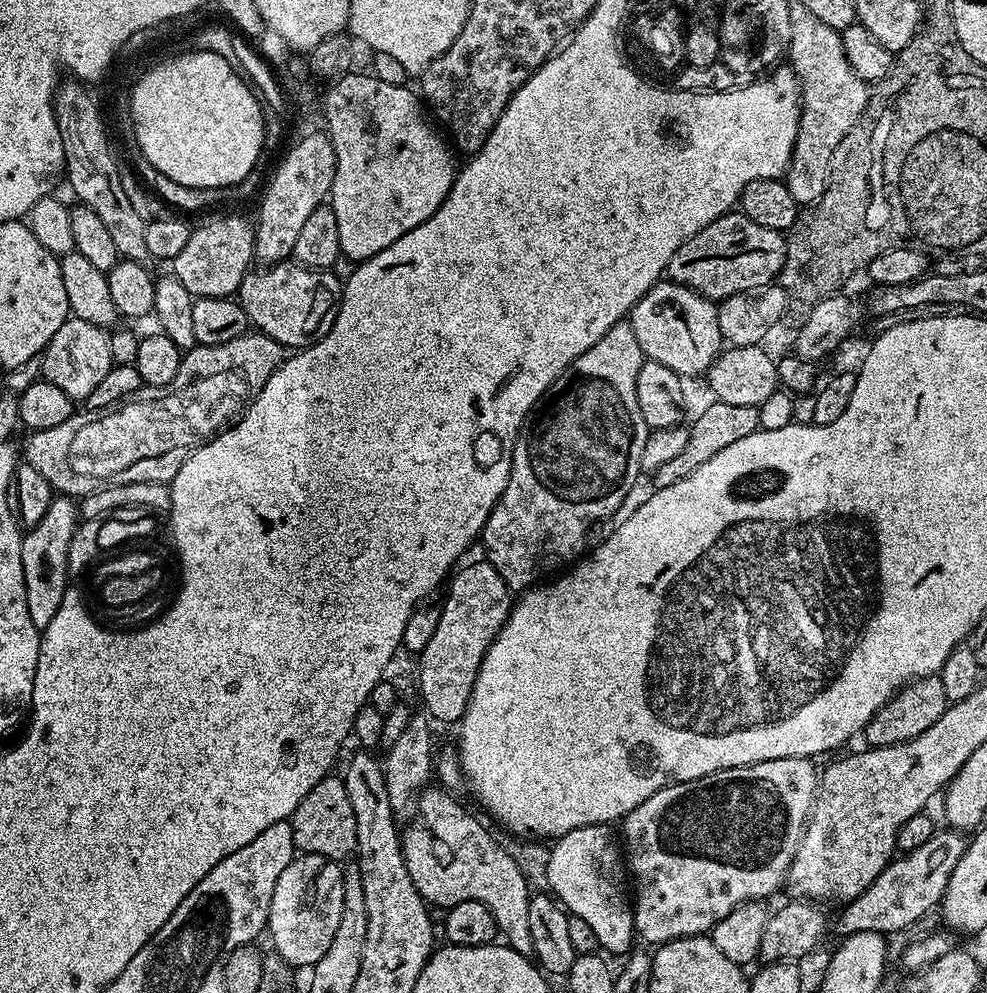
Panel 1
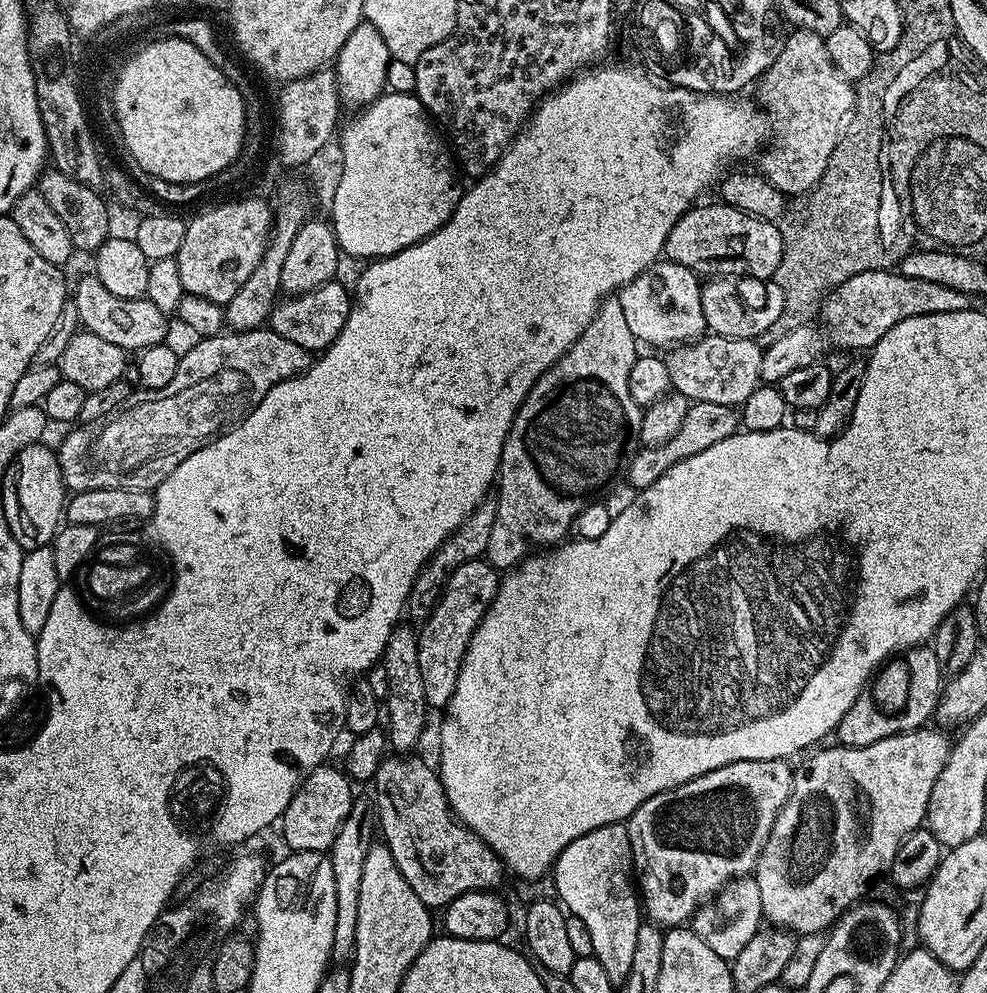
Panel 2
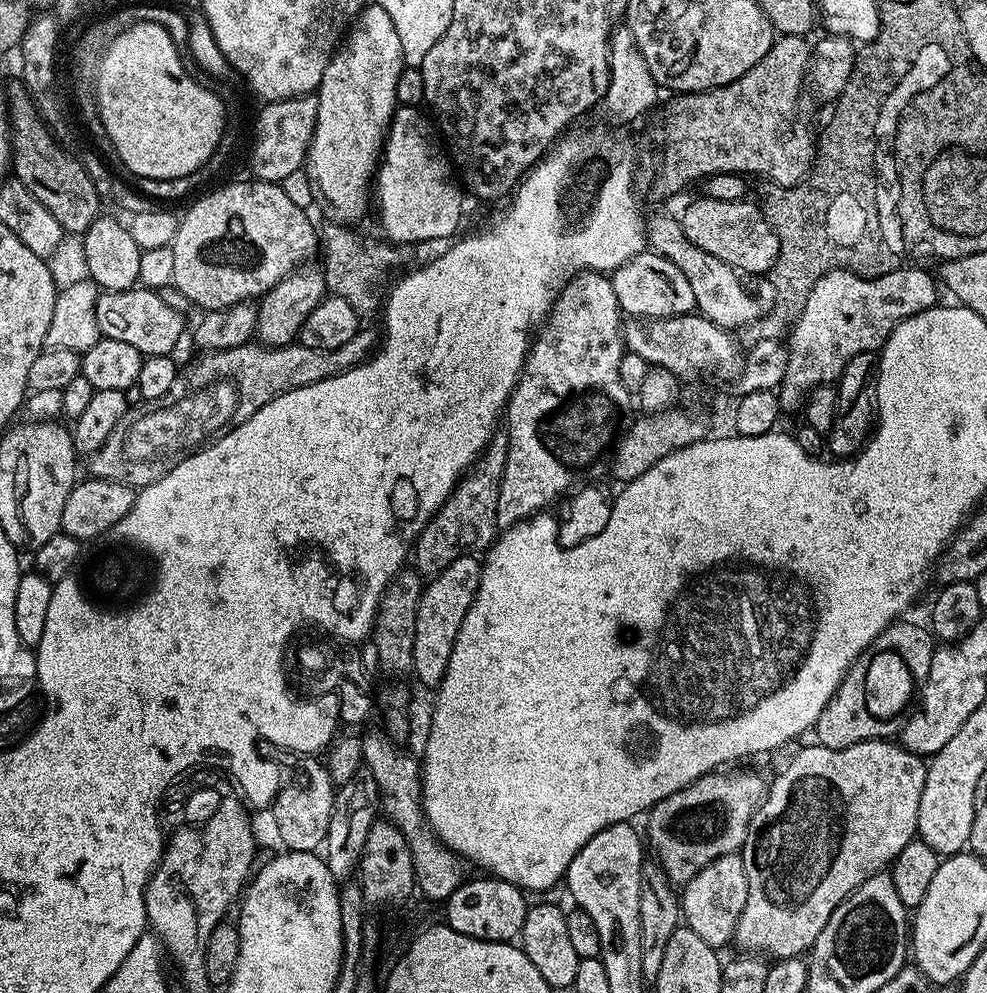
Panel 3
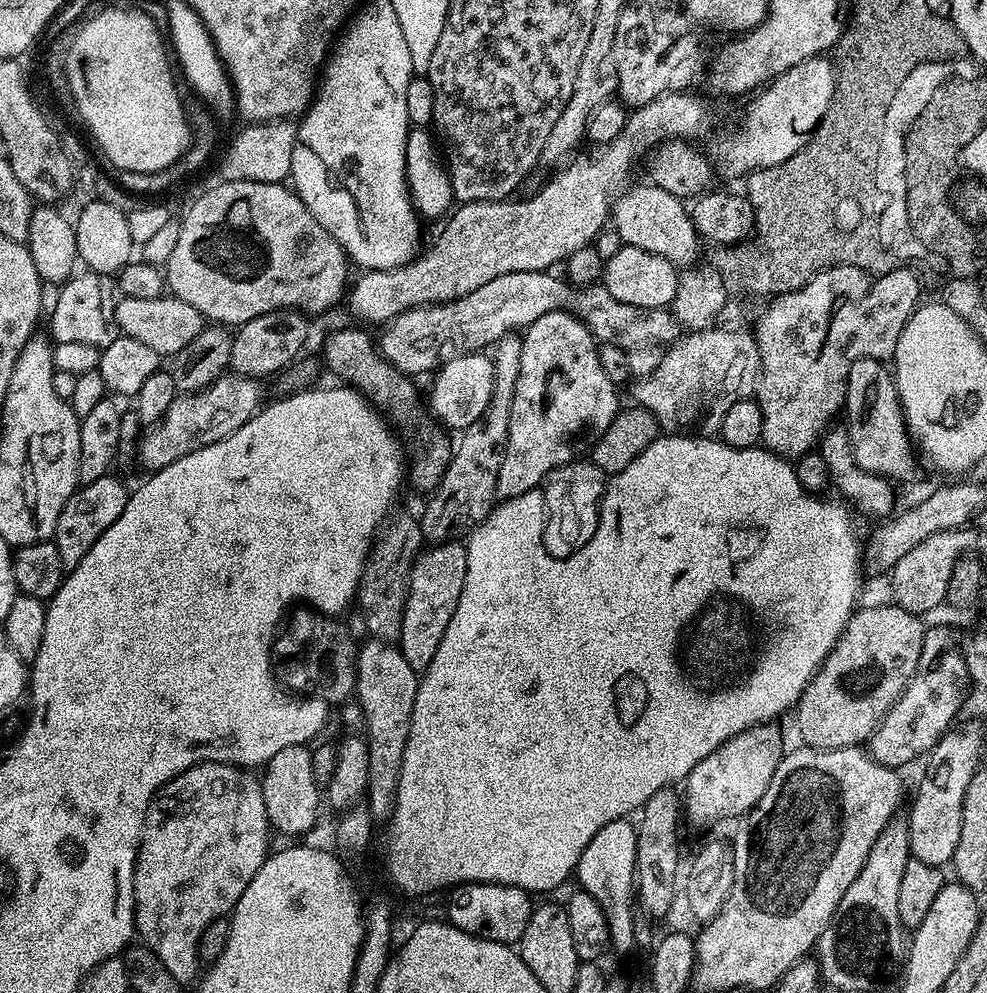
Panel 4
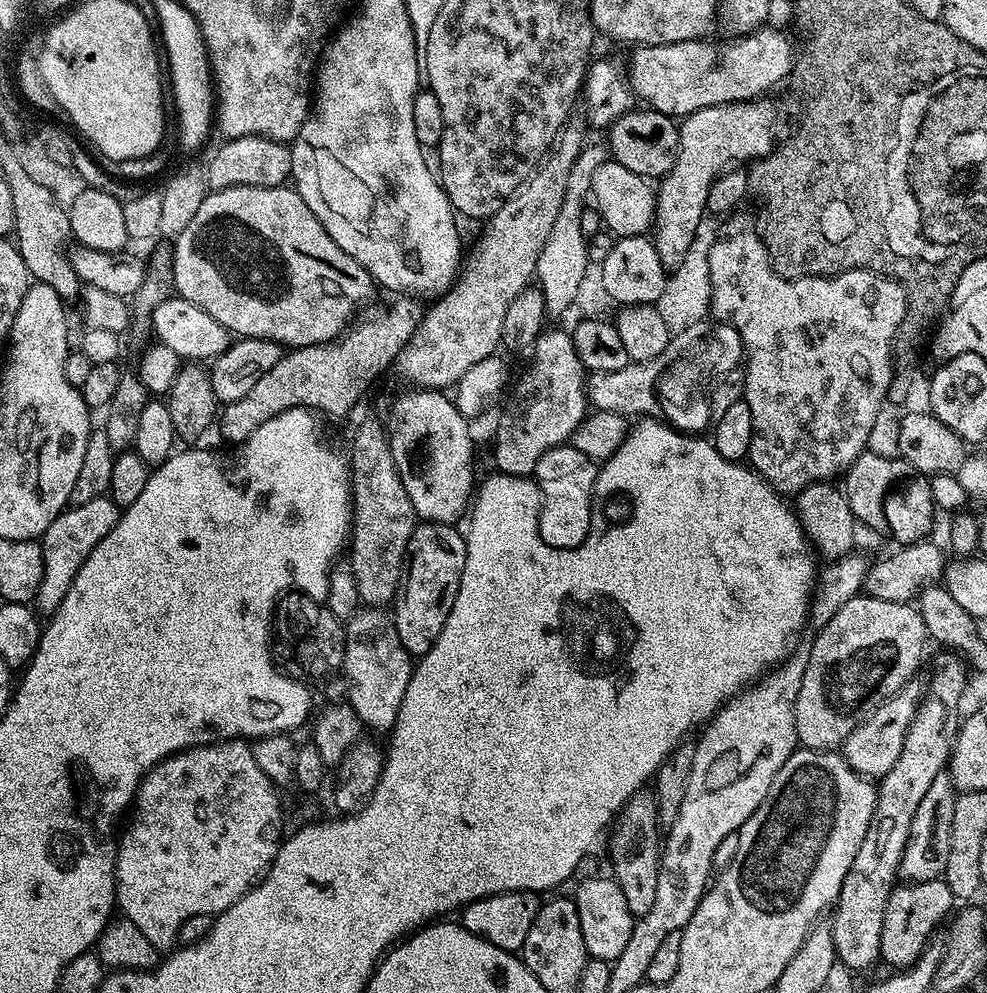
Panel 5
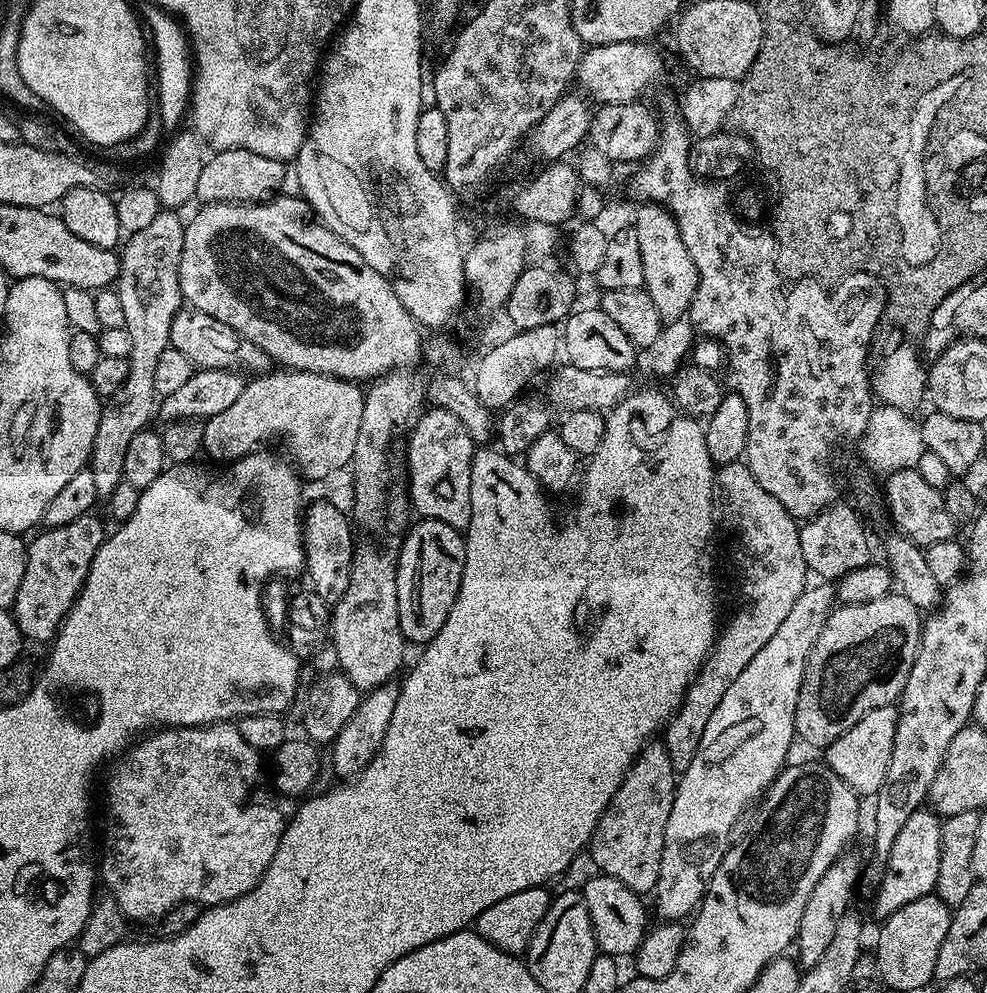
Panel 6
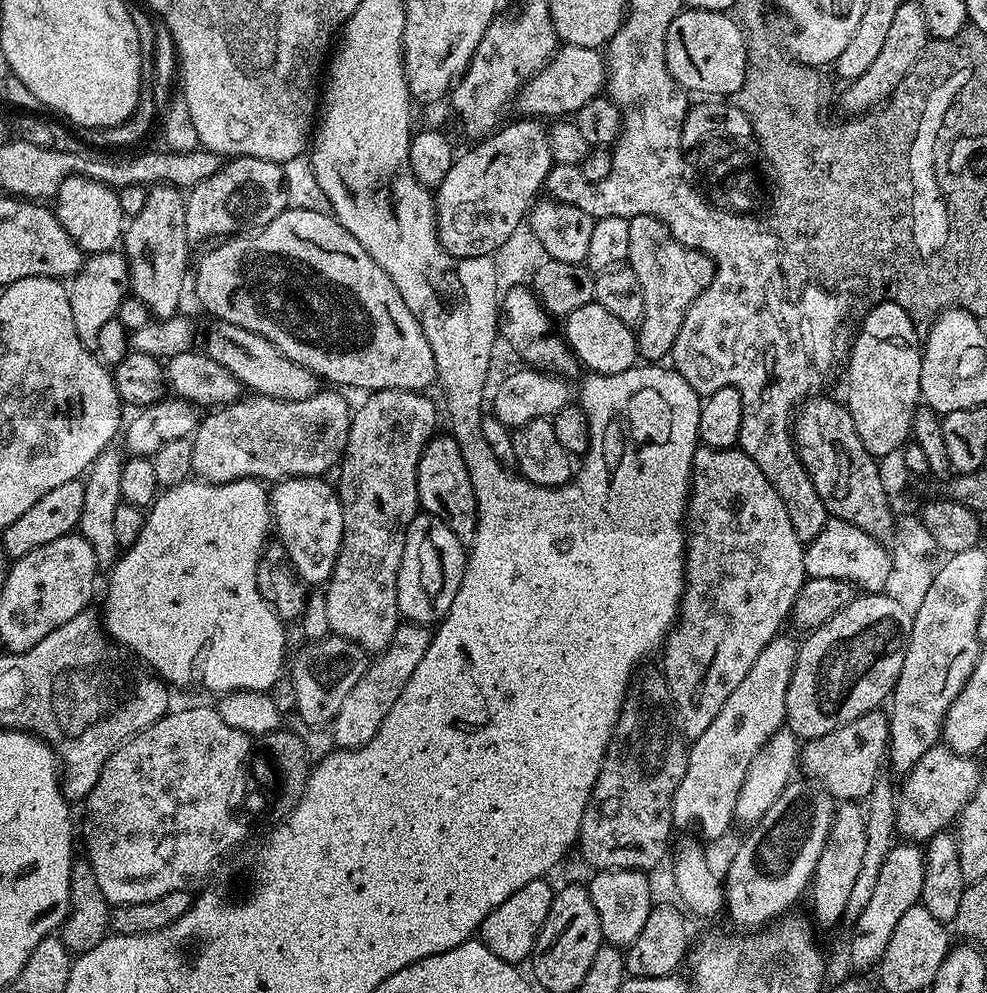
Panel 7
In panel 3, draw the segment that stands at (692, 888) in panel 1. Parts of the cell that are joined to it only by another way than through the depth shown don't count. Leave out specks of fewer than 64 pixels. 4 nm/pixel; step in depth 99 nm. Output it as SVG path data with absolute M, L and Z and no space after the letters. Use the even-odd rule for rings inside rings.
M717 770L715 772L708 773L707 776L699 776L693 784L687 784L682 790L678 790L674 794L670 794L662 802L658 802L647 813L646 819L648 819L648 836L646 832L646 844L649 849L652 848L656 851L655 859L658 861L661 868L663 868L668 879L672 881L673 885L683 886L690 882L690 878L694 878L694 874L698 874L698 870L702 870L710 862L714 862L714 858L722 858L723 856L730 856L739 853L744 846L744 839L748 833L748 827L752 821L752 815L759 808L761 802L764 800L764 793L766 791L766 780L763 780L756 772L740 772L737 776L727 776L727 771Z

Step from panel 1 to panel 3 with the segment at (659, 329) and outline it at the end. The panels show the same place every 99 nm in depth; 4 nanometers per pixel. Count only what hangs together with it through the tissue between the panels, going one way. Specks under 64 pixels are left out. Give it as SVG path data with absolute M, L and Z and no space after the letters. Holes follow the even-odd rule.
M651 250L637 251L622 266L611 273L614 286L614 298L618 298L621 313L632 318L645 320L668 319L691 313L696 308L694 290L690 290L690 282L686 282L686 274L674 266L666 257Z

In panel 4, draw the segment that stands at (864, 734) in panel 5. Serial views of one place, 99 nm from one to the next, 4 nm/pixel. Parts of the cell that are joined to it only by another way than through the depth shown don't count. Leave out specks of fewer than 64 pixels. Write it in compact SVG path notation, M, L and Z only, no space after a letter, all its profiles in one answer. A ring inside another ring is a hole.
M925 627L924 645L916 672L910 678L910 682L904 687L904 693L894 702L894 706L881 718L880 723L872 732L872 736L866 741L867 751L879 764L885 764L888 768L903 769L903 764L911 760L927 757L932 747L947 734L948 729L953 727L956 715L960 712L960 703L964 695L970 689L968 670L964 661L964 653L958 643L958 636L948 628Z

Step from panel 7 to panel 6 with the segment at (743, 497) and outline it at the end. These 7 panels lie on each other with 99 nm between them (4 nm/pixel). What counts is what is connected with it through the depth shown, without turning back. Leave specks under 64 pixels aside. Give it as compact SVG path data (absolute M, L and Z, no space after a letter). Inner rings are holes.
M747 463L719 465L714 472L714 488L718 493L719 519L721 516L725 526L736 535L732 564L740 583L740 605L725 624L723 621L712 650L693 676L676 715L663 729L662 743L677 774L682 774L690 762L694 762L698 742L702 742L702 730L706 730L706 722L710 722L710 714L714 714L718 702L722 702L722 694L730 690L730 682L734 682L750 658L770 642L774 630L778 630L786 614L790 614L810 580L806 558L802 558L800 524L774 494L762 490Z

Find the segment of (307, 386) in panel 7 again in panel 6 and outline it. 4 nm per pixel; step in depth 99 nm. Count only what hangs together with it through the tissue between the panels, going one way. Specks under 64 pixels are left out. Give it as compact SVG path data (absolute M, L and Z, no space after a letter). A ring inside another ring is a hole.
M191 306L181 307L179 314L170 326L170 347L178 350L178 354L186 354L197 369L231 368L243 370L248 374L264 374L269 371L270 361L266 353L254 342L250 342L238 330L230 330L226 322L218 322L218 318L210 318L210 314L197 312ZM245 368L245 369L244 369ZM248 371L248 372L247 372Z

